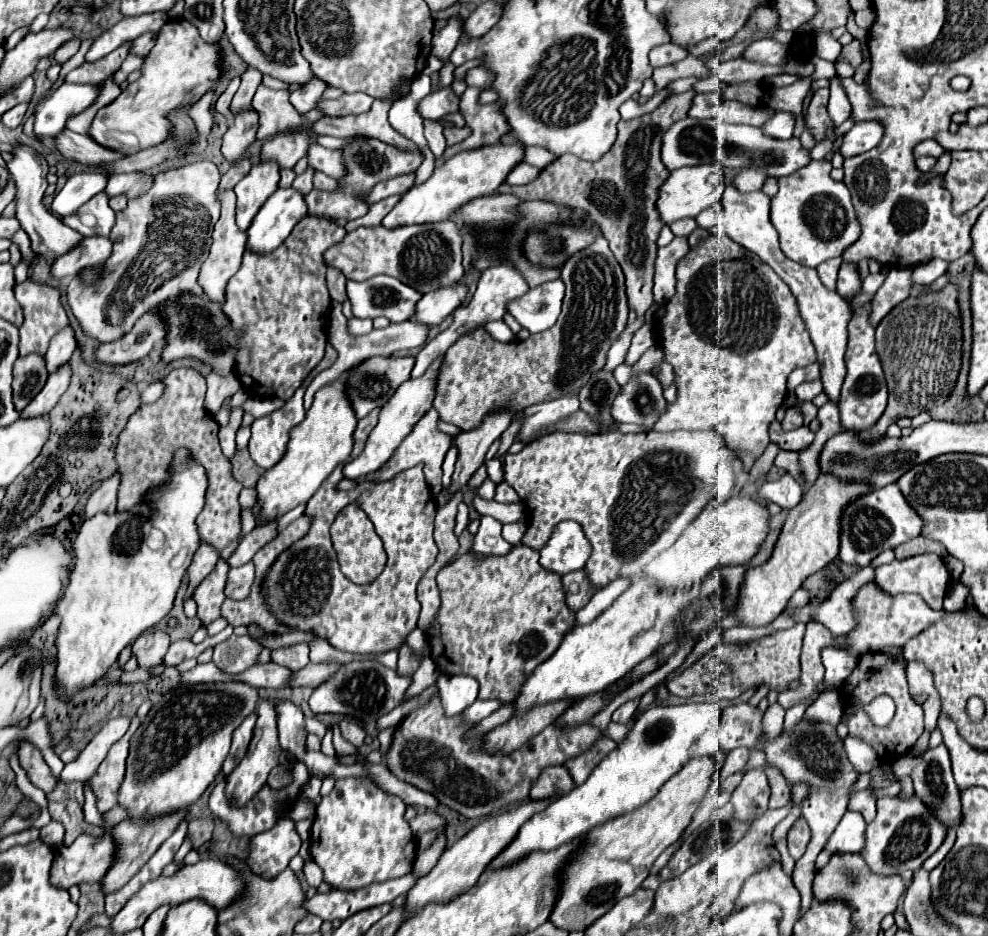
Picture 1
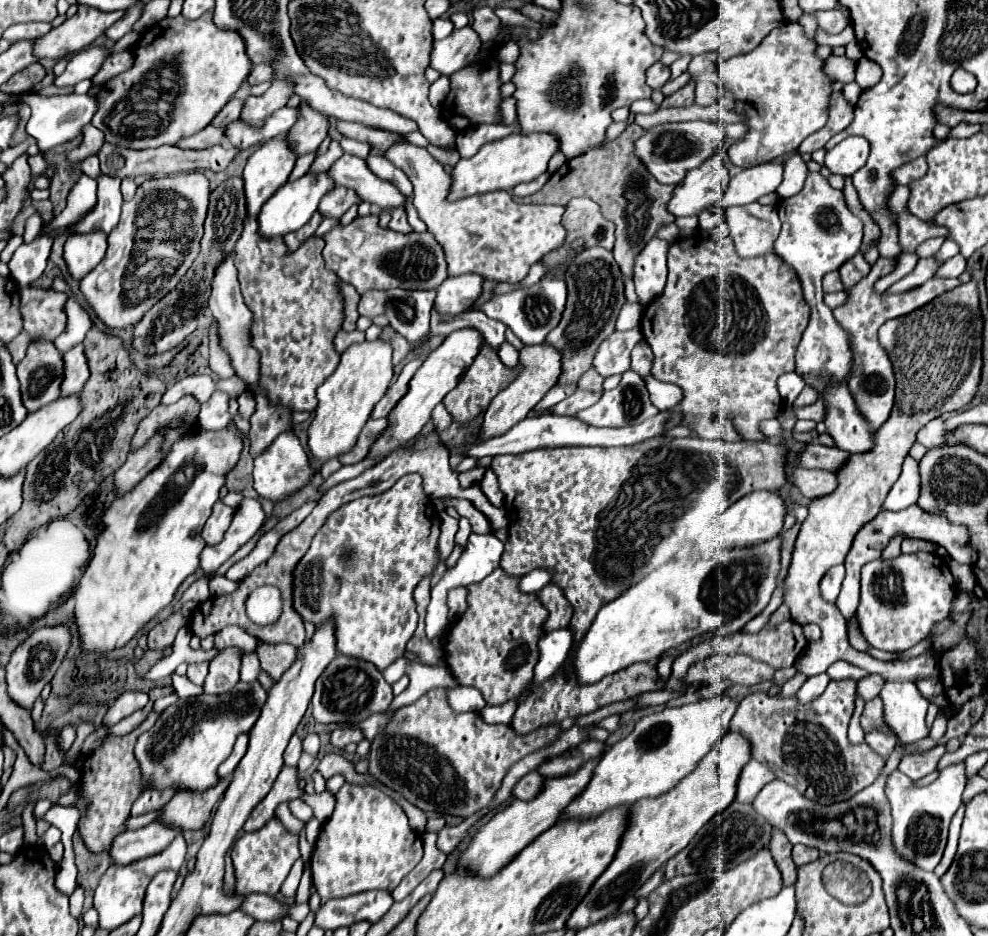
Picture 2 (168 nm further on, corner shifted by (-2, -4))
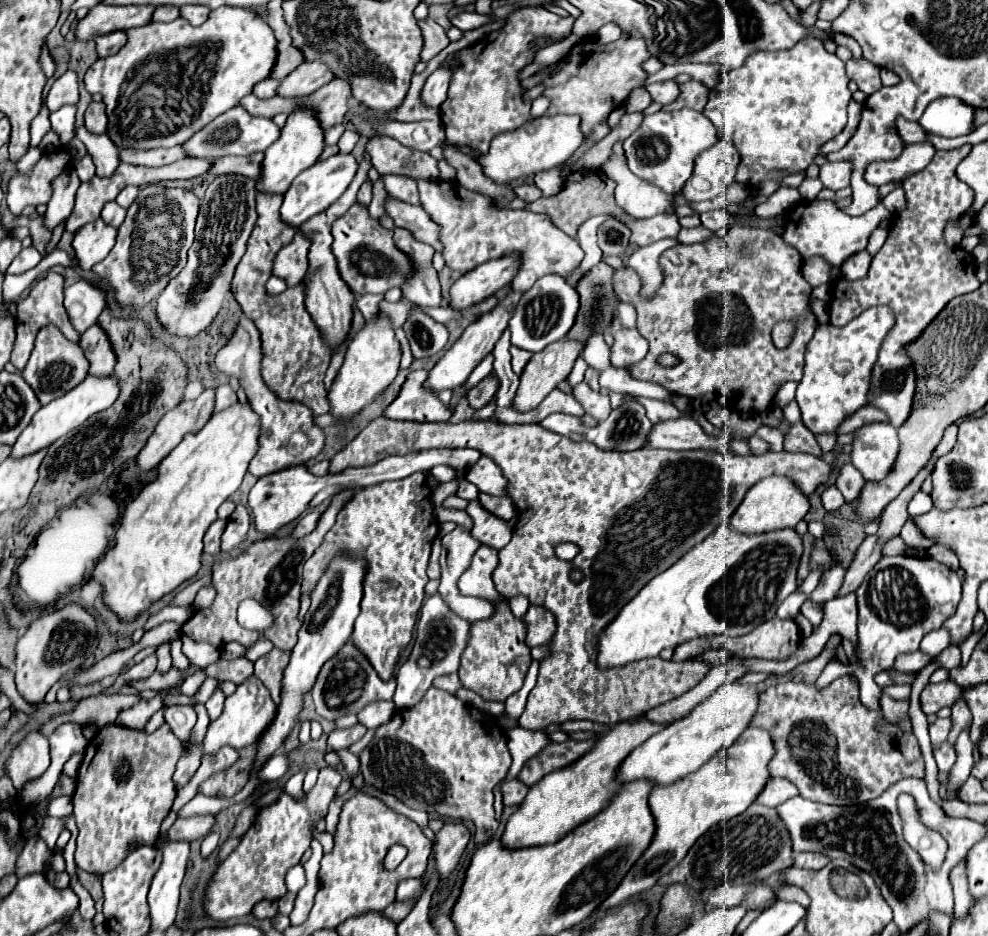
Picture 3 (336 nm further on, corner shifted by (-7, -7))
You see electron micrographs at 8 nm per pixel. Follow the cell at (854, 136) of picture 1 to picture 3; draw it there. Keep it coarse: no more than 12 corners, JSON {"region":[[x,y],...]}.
{"region":[[825,162],[819,178],[825,188],[849,186],[851,162]]}

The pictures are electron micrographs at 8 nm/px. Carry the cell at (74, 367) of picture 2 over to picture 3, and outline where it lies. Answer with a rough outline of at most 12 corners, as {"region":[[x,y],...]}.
{"region":[[97,324],[81,336],[91,376],[109,376],[115,354]]}

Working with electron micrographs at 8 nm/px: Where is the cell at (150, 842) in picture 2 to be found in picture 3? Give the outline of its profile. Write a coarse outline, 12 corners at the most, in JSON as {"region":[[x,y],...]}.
{"region":[[213,816],[177,818],[167,842],[207,836]]}

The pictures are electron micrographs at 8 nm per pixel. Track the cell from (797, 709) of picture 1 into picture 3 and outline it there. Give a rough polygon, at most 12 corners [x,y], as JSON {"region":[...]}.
{"region":[[885,556],[857,590],[859,662],[829,662],[815,686],[855,674],[875,730],[879,670],[919,650],[955,614],[961,580],[919,556]]}

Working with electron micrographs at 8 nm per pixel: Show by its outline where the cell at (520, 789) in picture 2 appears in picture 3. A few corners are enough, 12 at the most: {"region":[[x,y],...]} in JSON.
{"region":[[515,778],[505,782],[503,804],[521,804],[529,786]]}

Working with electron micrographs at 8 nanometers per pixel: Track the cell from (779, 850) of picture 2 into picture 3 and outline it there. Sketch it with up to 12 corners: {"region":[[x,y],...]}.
{"region":[[797,886],[775,888],[777,898],[793,900],[807,908],[809,898]]}

